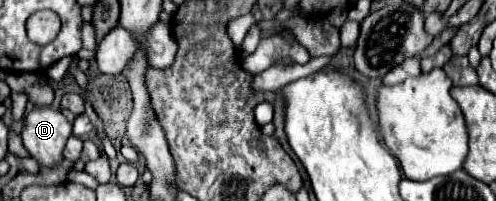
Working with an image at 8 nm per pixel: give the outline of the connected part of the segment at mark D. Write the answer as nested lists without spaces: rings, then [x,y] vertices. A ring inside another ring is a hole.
[[[42,106],[24,116],[20,136],[30,158],[34,158],[42,168],[50,168],[64,160],[62,150],[70,134],[72,124],[62,116],[62,112]]]

